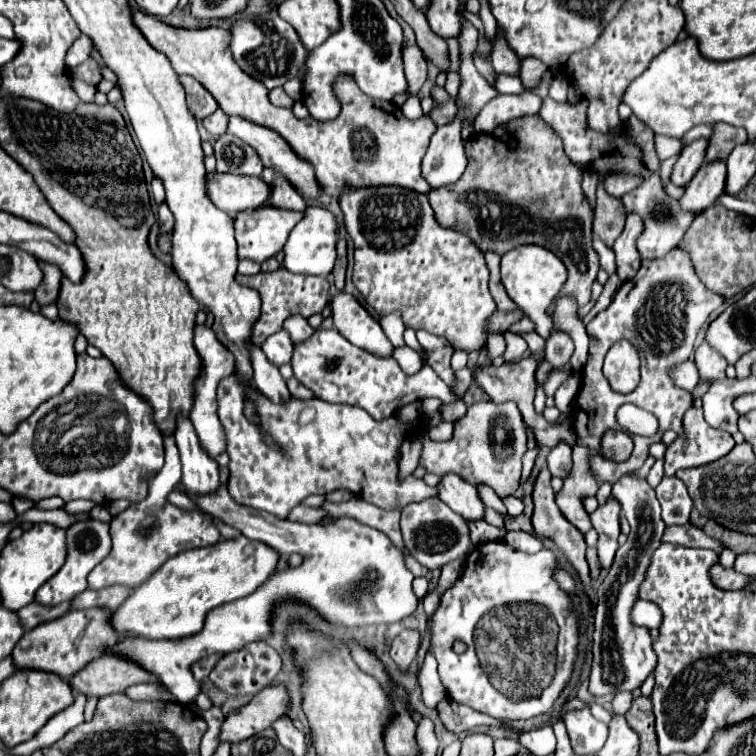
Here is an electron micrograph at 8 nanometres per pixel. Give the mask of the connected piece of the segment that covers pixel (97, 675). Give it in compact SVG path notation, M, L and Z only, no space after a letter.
M104 654L70 678L70 686L86 696L90 694L106 696L112 692L124 692L128 686L138 682L160 682L160 680L158 676L150 674L148 670L120 654Z

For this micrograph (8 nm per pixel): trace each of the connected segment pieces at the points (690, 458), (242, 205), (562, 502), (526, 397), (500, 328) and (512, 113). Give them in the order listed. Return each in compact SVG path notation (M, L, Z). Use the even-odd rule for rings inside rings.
M692 406L684 414L684 434L668 446L664 456L666 476L674 476L676 470L696 468L726 456L734 448L734 438L728 432L708 426L702 410Z
M216 174L208 180L206 190L212 202L232 216L242 210L260 208L270 198L268 184L262 178L250 178L250 176Z
M574 446L572 448L572 470L564 478L564 488L556 494L556 504L566 516L568 522L572 522L582 534L586 534L592 528L590 516L582 506L582 498L588 494L596 494L600 484L596 482L592 470L588 470L588 456L592 456L594 450L588 450L586 446Z
M522 358L520 362L506 362L502 366L484 366L474 370L474 382L494 400L506 402L514 400L528 426L544 424L544 418L534 412L534 392L538 364L532 358Z
M516 310L516 312L496 312L490 320L488 320L488 332L504 332L508 330L514 322L518 322L520 318L524 316L522 310Z
M526 90L520 96L498 96L498 98L490 100L480 110L480 116L476 116L476 120L474 120L474 130L478 134L480 132L490 134L502 122L510 122L514 118L530 116L532 112L538 114L540 112L540 102L542 102L542 98L536 96L530 90Z

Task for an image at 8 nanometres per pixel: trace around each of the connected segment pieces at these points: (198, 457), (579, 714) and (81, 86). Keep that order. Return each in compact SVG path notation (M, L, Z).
M178 416L174 436L176 436L178 450L180 450L182 482L184 482L186 490L192 494L214 492L220 486L218 464L202 448L192 422L184 416Z
M590 708L570 710L562 718L572 742L572 750L576 754L594 754L598 752L608 736L608 726L596 720L590 714Z
M72 78L72 86L76 88L76 92L78 92L78 98L80 98L82 102L94 102L96 88L94 88L92 84L88 84L88 82L82 82L82 80L74 80L74 78Z

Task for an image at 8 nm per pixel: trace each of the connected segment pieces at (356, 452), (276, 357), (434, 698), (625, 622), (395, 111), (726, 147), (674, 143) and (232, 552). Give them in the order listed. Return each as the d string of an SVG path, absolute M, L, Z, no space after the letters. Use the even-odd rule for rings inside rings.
M230 374L220 382L218 390L218 418L226 432L226 452L230 456L230 478L228 478L228 492L234 498L234 502L268 512L276 518L286 518L290 510L300 504L310 494L326 494L338 488L346 488L352 494L364 498L366 502L382 508L382 510L402 510L404 506L412 502L422 502L424 498L436 498L438 490L424 484L424 480L416 476L406 476L400 480L398 476L398 454L400 446L404 442L404 436L414 436L422 432L422 420L416 420L412 424L400 422L396 416L386 420L374 420L368 412L356 406L346 404L328 404L318 398L310 400L298 400L290 396L284 404L270 402L260 390L256 390L250 382L246 382L238 374ZM246 400L252 400L258 424L250 422L244 414ZM264 436L270 436L276 446L266 444Z
M280 330L280 332L276 332L276 334L272 334L272 336L266 338L266 342L262 344L262 350L264 350L264 354L268 356L268 360L272 364L282 366L282 364L290 362L294 344L292 344L290 336L284 330Z
M432 654L426 656L424 660L424 666L420 670L420 676L418 676L418 682L420 682L420 688L422 688L422 698L424 698L424 704L428 708L436 708L436 704L440 700L444 700L446 696L446 690L438 678L438 672L436 672L436 660Z
M634 472L624 474L624 478L620 478L612 486L612 494L620 502L622 514L630 522L632 532L628 536L628 542L618 548L612 568L608 570L608 576L604 578L604 582L598 588L598 606L596 606L596 622L594 622L594 646L592 646L594 658L592 658L592 666L590 666L590 692L594 696L602 696L602 694L610 694L610 692L614 694L614 692L620 692L620 690L632 692L632 690L640 688L644 684L644 680L648 678L648 674L656 668L656 654L652 650L652 638L650 638L646 628L634 628L630 624L630 608L638 600L638 590L640 590L640 584L644 580L644 572L650 566L652 552L660 546L660 538L664 534L666 524L660 516L660 504L656 500L654 488L650 488L648 482L644 478L638 478Z
M134 10L134 22L140 28L140 32L144 34L144 38L150 42L150 46L156 48L158 52L166 54L166 58L170 60L174 72L178 76L188 74L188 76L196 78L216 98L216 102L224 110L224 114L248 118L250 122L256 122L260 126L266 126L266 128L278 132L290 144L290 148L298 154L298 158L312 164L316 182L318 182L318 186L320 186L320 190L324 194L338 198L346 184L352 184L352 186L396 184L396 186L402 186L402 188L408 188L408 190L416 190L420 194L430 192L428 182L420 176L420 164L422 164L422 158L426 154L426 146L430 142L430 136L434 134L434 122L428 116L422 116L418 120L408 120L408 118L404 118L400 106L396 106L394 102L368 98L356 86L356 82L352 78L338 78L338 82L334 84L334 92L341 103L340 116L330 120L330 122L320 122L320 120L314 120L314 118L300 120L300 118L296 118L292 114L292 110L274 106L268 100L266 86L262 82L254 80L252 76L248 76L244 70L240 70L240 66L232 58L232 52L228 50L230 38L228 38L226 30L222 30L222 28L180 30L180 28L172 28L172 26L168 26L164 22L158 22L154 16L142 14L138 10Z
M724 122L712 126L712 138L706 152L706 162L714 160L726 160L728 154L738 146L746 142L744 130L736 130L734 126L728 126Z
M656 136L656 150L658 158L666 160L670 156L678 156L682 150L682 142L678 138L668 138L668 136Z
M238 536L232 540L220 540L212 546L180 552L152 578L148 578L140 588L134 588L130 598L114 612L112 624L116 630L130 630L144 638L162 640L162 638L186 638L198 634L204 626L208 610L244 598L252 594L268 576L276 570L280 554L264 542Z

